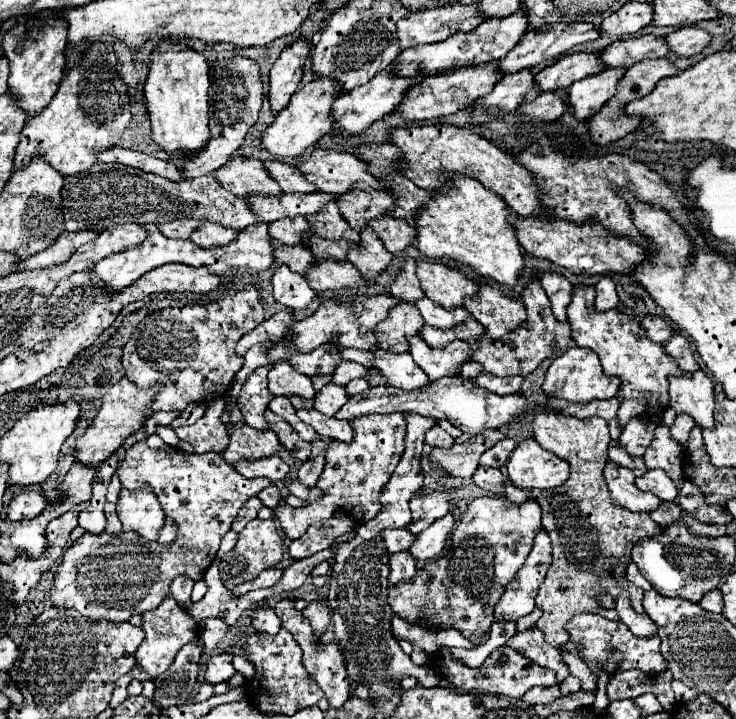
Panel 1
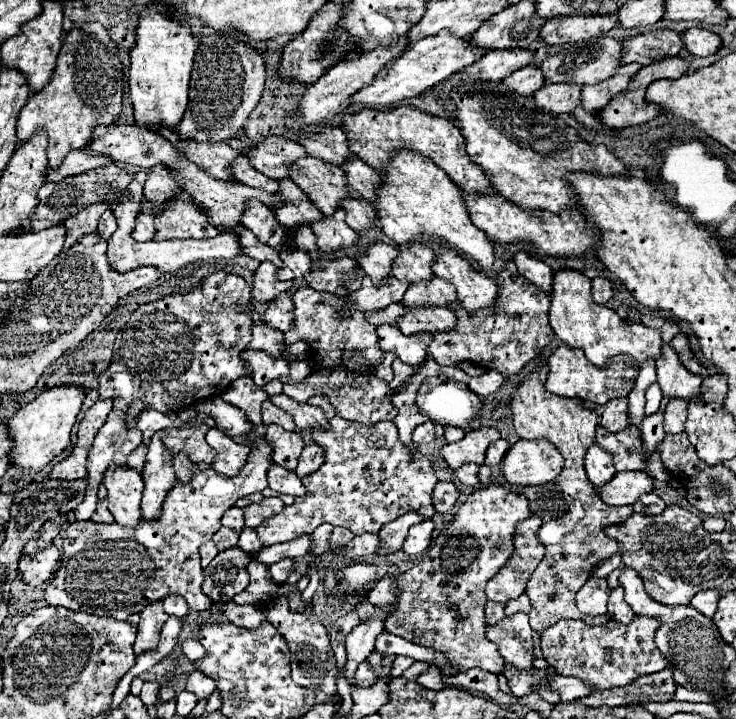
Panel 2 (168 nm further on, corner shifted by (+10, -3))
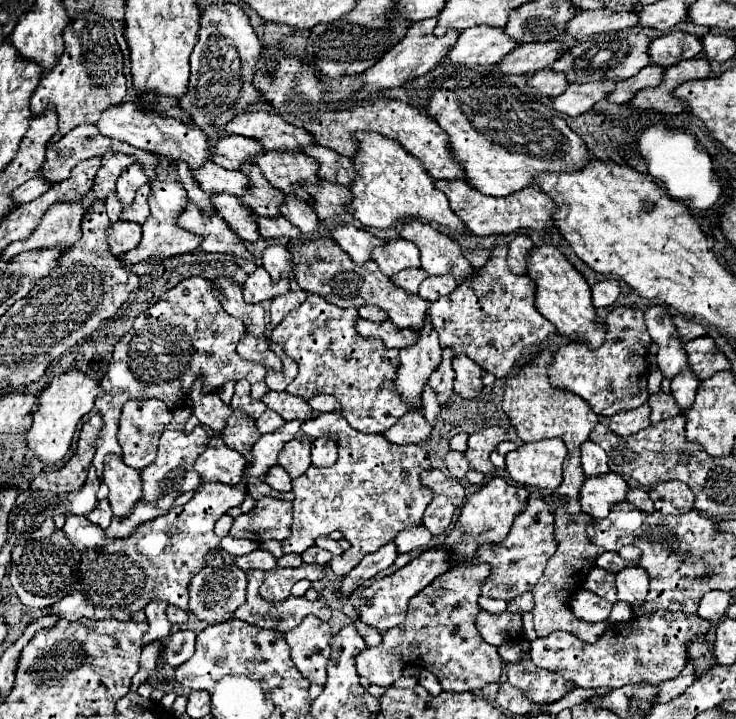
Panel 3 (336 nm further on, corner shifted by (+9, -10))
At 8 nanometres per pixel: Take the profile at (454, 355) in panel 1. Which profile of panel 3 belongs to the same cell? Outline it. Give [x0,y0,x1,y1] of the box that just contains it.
[357,319,417,349]

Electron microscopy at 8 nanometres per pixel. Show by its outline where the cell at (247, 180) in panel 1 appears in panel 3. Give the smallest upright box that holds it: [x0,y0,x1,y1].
[97,103,213,169]

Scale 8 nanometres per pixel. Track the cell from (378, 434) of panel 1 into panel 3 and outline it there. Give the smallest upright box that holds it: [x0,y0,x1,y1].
[281,413,433,575]

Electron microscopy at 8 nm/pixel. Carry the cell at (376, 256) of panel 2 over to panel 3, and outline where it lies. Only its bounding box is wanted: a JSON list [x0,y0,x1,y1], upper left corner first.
[333,225,385,265]

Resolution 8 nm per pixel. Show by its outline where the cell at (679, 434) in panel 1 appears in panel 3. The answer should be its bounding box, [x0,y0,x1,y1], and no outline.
[671,369,699,415]

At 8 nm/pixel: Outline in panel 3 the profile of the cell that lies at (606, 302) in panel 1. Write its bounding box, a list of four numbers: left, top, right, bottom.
[593,279,619,307]

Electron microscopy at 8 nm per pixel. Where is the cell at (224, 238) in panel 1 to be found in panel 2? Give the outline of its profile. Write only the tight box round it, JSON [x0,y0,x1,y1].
[154,200,218,240]

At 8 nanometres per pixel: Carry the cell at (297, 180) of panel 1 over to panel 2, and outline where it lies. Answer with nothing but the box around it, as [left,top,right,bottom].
[230,156,278,192]

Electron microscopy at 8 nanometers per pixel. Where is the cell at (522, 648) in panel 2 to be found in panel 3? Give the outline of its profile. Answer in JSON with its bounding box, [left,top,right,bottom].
[475,611,523,647]

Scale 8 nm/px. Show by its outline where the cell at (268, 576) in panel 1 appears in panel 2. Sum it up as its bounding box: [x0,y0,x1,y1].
[270,560,294,582]

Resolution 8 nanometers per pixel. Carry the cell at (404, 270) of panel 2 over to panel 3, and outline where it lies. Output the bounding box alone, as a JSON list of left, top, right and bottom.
[373,239,421,277]

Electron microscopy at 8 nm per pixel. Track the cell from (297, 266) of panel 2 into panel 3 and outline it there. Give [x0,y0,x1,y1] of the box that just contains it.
[261,245,295,281]

